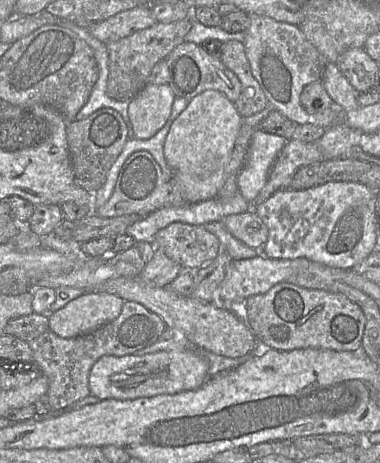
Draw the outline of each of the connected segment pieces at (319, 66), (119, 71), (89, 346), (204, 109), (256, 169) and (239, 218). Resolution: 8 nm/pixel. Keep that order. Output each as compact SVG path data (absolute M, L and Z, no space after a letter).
M250 15L250 26L243 42L252 75L259 83L269 104L297 124L312 124L330 128L345 123L345 111L333 106L321 113L308 113L302 106L300 96L304 87L322 81L328 61L306 38L302 30L292 24L279 22L266 16Z
M193 18L171 23L157 22L155 25L106 44L109 55L109 76L107 94L117 101L130 101L147 84L152 69L163 61L178 45L185 42Z
M124 301L119 316L96 330L73 338L62 338L48 330L28 342L36 363L48 378L48 398L52 409L63 410L89 396L89 373L95 362L104 355L125 356L134 354L155 343L167 326L163 319L143 305Z
M206 90L192 98L186 109L173 121L165 140L164 157L172 170L181 195L188 204L196 204L217 197L226 182L226 167L231 160L242 124L243 117L234 103L215 90Z
M256 129L250 143L246 162L237 176L238 190L251 203L267 182L269 172L287 139Z
M253 210L227 216L221 222L231 235L260 254L268 238L268 228Z

